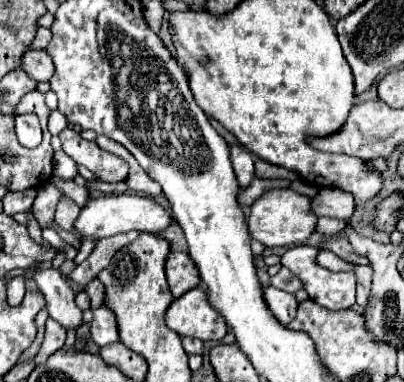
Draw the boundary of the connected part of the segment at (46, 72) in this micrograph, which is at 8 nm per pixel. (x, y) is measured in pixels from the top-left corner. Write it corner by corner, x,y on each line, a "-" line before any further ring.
28,49
22,59
22,69
26,71
26,75
30,79
50,81
52,73
54,73
54,63
52,63
52,57
46,55
46,51

